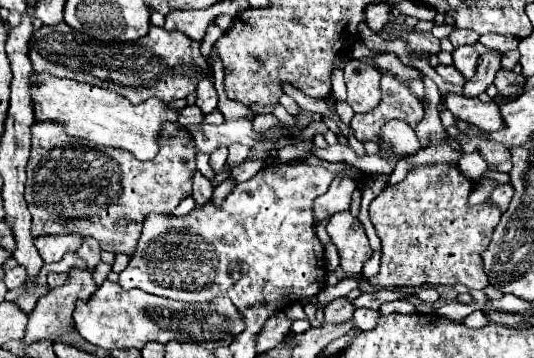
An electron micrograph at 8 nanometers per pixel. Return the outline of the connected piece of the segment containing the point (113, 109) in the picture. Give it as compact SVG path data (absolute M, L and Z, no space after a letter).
M49 73L31 75L31 99L35 103L35 119L55 119L65 125L65 131L73 137L83 137L105 147L119 147L135 155L139 161L149 161L159 153L161 127L165 123L177 123L179 109L171 109L159 99L147 99L133 105L127 97L119 97L109 89L97 85L77 83L71 79L59 79Z

